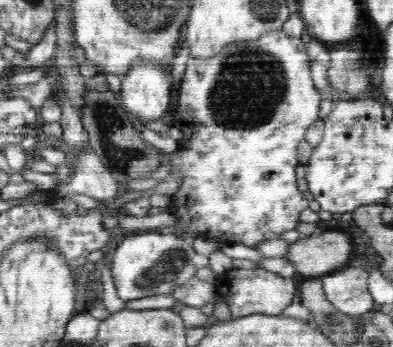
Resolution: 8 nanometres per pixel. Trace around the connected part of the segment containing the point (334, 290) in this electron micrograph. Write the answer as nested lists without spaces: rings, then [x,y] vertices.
[[[348,267],[321,277],[327,299],[342,313],[358,317],[370,313],[374,299],[368,291],[368,269]]]

